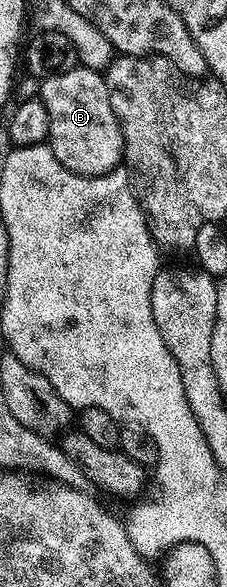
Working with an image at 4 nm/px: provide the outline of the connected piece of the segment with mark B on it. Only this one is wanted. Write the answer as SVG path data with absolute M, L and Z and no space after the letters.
M80 64L61 76L42 79L40 86L37 94L49 112L49 145L57 160L86 178L100 178L116 169L123 162L123 133L109 104L106 77Z

